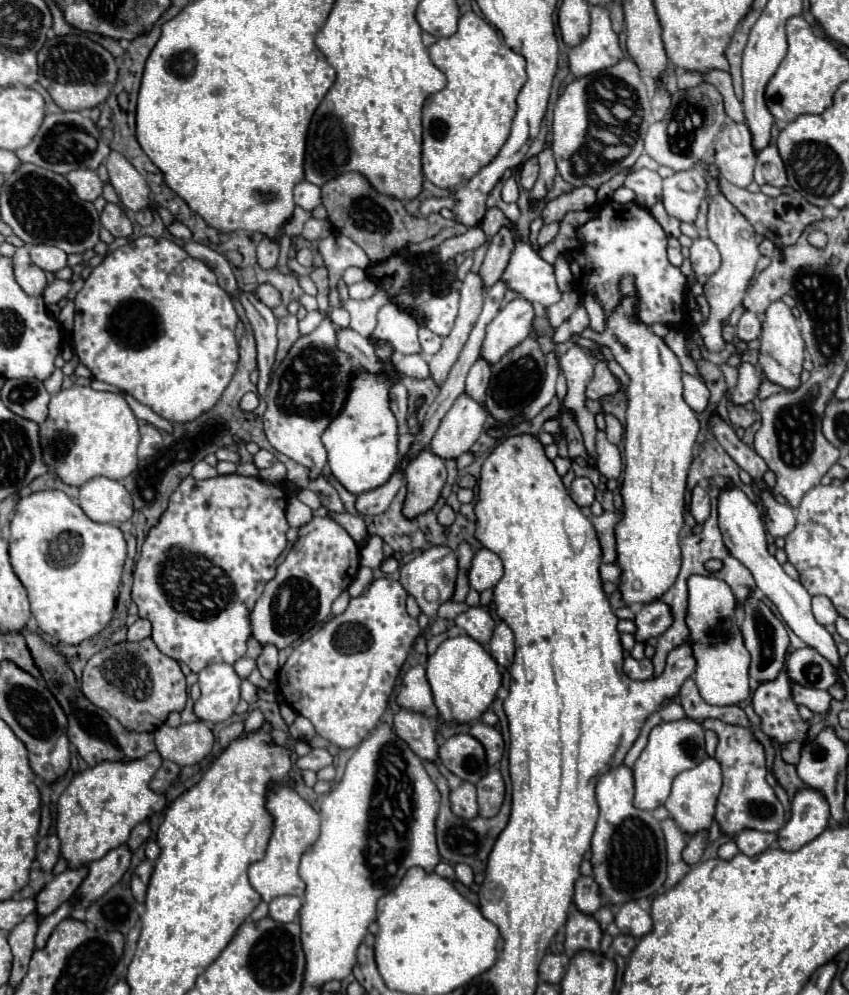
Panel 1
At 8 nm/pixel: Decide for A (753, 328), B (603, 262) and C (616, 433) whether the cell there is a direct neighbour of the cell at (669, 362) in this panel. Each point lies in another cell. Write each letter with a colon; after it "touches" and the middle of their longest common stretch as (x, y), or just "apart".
A: apart
B: touches (622, 299)
C: touches (622, 435)

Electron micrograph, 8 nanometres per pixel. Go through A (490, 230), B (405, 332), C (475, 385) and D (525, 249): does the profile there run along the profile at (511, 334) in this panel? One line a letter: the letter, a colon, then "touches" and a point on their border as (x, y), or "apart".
A: apart
B: apart
C: touches (485, 361)
D: touches (524, 298)

